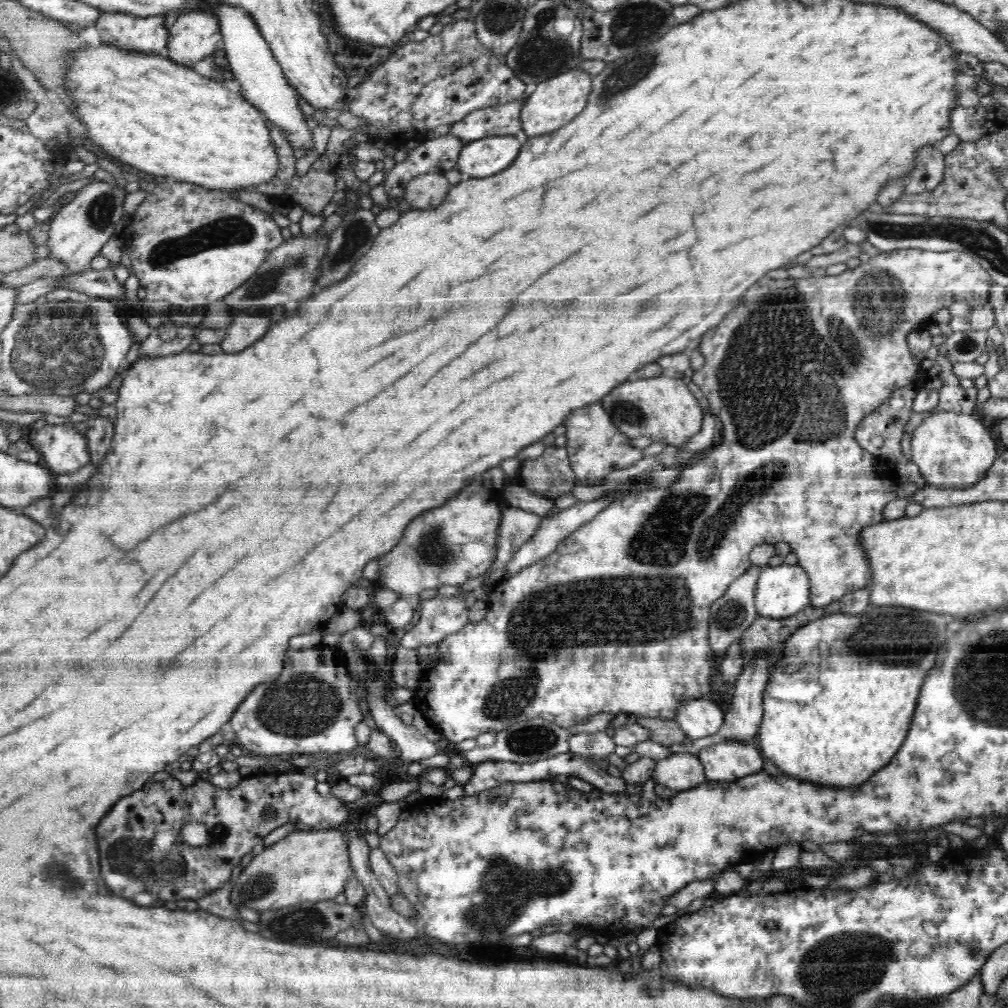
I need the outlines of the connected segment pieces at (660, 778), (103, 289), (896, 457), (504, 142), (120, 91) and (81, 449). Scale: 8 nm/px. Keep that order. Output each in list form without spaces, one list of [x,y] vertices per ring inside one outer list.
[[[672,753],[656,761],[651,779],[673,791],[690,791],[706,782],[706,775],[696,755]]]
[[[110,267],[95,270],[88,269],[88,272],[72,273],[66,275],[62,287],[84,292],[91,297],[104,299],[124,299],[126,289],[124,285],[116,279],[114,271]]]
[[[912,382],[904,388],[898,388],[890,395],[888,400],[884,401],[876,410],[872,411],[868,416],[862,419],[856,430],[856,441],[861,448],[864,448],[872,455],[880,456],[885,459],[886,463],[895,463],[903,460],[901,452],[901,440],[906,432],[906,424],[912,416],[912,404],[916,393],[920,390],[919,382]]]
[[[521,135],[487,136],[472,140],[462,147],[457,169],[462,173],[463,180],[492,176],[516,160],[523,143]]]
[[[112,41],[110,46],[76,48],[74,52],[68,52],[66,61],[68,70],[64,85],[78,102],[84,128],[96,146],[101,146],[125,165],[158,175],[160,180],[190,182],[231,194],[253,190],[252,186],[272,180],[277,172],[277,154],[262,112],[244,101],[231,84],[176,64],[159,53],[122,49]]]
[[[71,423],[64,424],[49,424],[40,428],[39,431],[34,431],[29,434],[32,444],[46,461],[46,468],[57,477],[58,475],[70,475],[72,472],[77,472],[80,468],[87,466],[91,460],[89,457],[89,447],[85,441],[85,437],[78,435],[76,430],[73,430]]]

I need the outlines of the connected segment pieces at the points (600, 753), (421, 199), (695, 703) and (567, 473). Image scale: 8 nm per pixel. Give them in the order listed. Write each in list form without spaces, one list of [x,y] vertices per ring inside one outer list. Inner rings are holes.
[[[608,732],[577,733],[569,738],[569,752],[588,759],[605,758],[614,752],[616,744]]]
[[[421,173],[405,185],[403,199],[410,203],[412,209],[432,210],[444,202],[450,188],[442,173]]]
[[[708,698],[686,699],[676,711],[675,722],[691,739],[704,739],[718,734],[725,714]]]
[[[558,445],[546,447],[544,454],[534,458],[534,460],[521,460],[521,467],[517,476],[522,478],[522,486],[534,494],[540,495],[549,504],[555,504],[560,496],[571,494],[572,488],[577,485],[575,473],[567,456],[567,450]]]

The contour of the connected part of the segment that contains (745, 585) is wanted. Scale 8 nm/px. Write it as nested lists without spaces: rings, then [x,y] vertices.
[[[757,566],[748,567],[748,572],[744,572],[740,578],[736,578],[733,584],[728,586],[726,594],[722,598],[718,598],[716,602],[710,606],[710,628],[709,641],[712,645],[712,657],[716,661],[716,671],[719,670],[719,664],[724,658],[726,649],[746,632],[747,628],[759,617],[754,602],[754,588],[757,586],[758,576],[761,568]]]

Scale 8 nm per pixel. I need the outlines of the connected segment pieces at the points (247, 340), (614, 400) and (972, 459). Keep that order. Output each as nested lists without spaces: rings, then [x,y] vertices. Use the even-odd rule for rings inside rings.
[[[254,313],[252,316],[234,316],[220,345],[223,352],[238,352],[260,340],[270,328],[270,318]]]
[[[666,375],[624,381],[600,400],[611,421],[616,425],[621,435],[627,438],[648,436],[654,442],[666,442],[670,446],[681,448],[691,442],[702,430],[703,404],[690,394],[688,384],[682,379]]]
[[[938,412],[924,418],[924,422],[913,432],[912,438],[912,462],[922,474],[926,484],[937,485],[938,488],[968,488],[986,477],[988,470],[997,458],[996,442],[992,440],[983,419],[976,419],[971,413]]]

